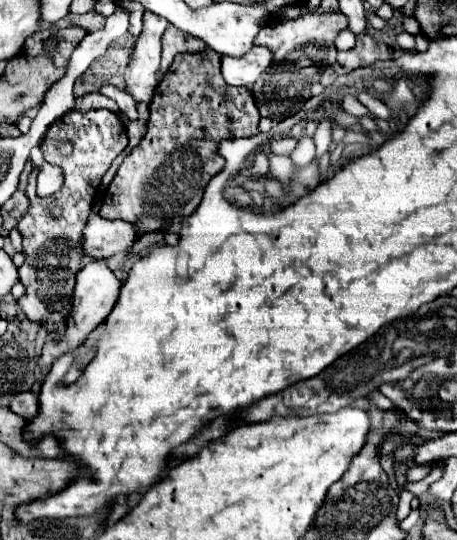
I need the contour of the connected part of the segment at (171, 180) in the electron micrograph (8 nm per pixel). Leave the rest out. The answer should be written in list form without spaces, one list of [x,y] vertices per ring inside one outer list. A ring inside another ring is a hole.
[[[209,47],[199,53],[185,53],[175,57],[165,79],[157,85],[153,101],[149,105],[151,115],[147,121],[147,135],[125,157],[115,179],[107,187],[103,205],[99,209],[105,219],[123,219],[139,223],[139,227],[143,227],[143,233],[165,229],[171,223],[181,223],[181,217],[189,217],[199,207],[205,187],[225,165],[225,159],[217,151],[219,143],[223,139],[251,137],[259,133],[261,115],[255,105],[253,93],[247,87],[227,85],[221,77],[221,71],[217,69],[219,59],[211,59],[213,65],[209,65]]]

